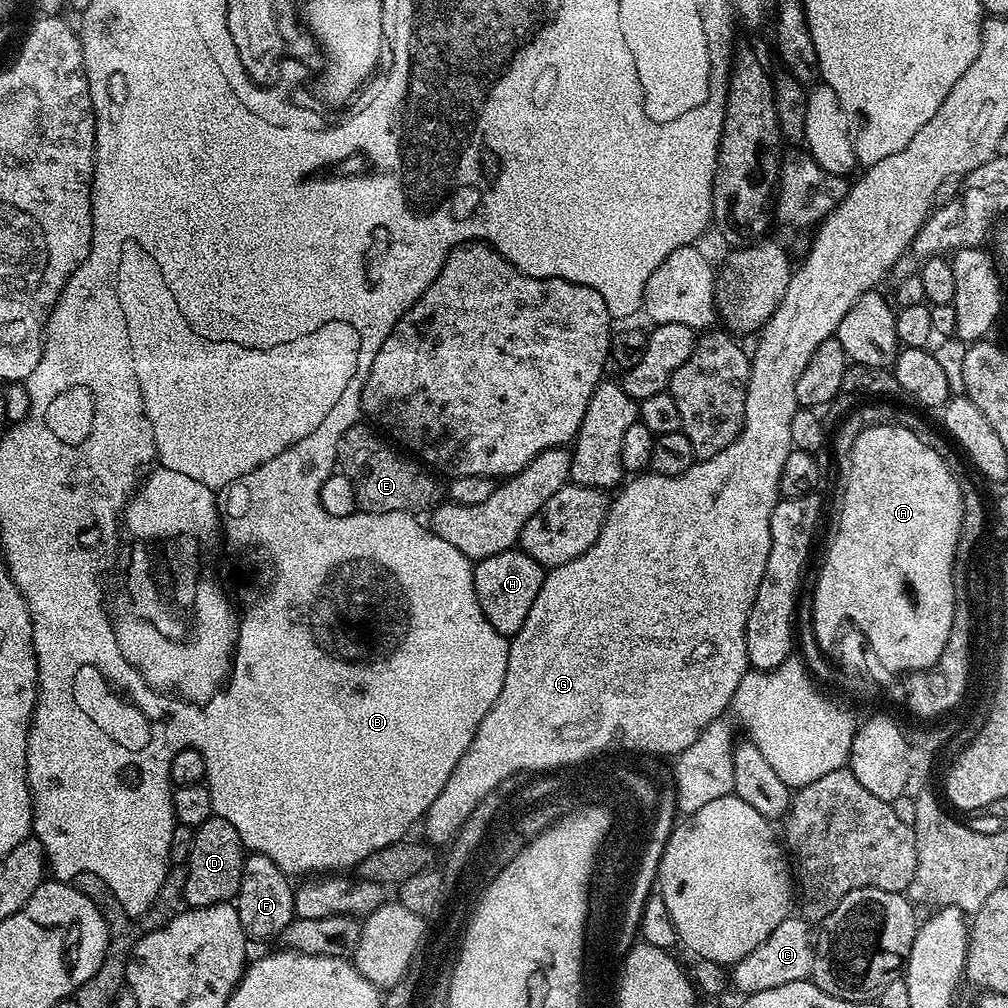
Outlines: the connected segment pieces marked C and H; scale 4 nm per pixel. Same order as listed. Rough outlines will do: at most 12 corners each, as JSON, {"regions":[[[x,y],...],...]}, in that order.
{"regions":[[[790,914],[730,972],[741,993],[812,974],[814,932]],[[522,550],[473,567],[482,614],[506,638],[538,598],[545,569]]]}

